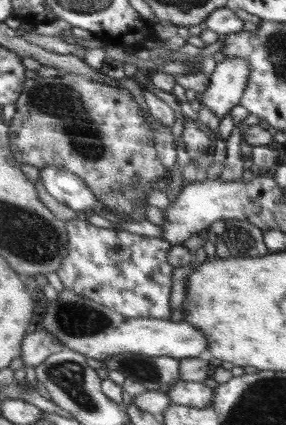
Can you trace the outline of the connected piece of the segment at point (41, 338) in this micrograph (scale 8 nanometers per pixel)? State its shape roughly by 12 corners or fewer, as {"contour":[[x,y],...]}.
{"contour":[[49,332],[28,334],[22,362],[34,367],[65,346]]}

